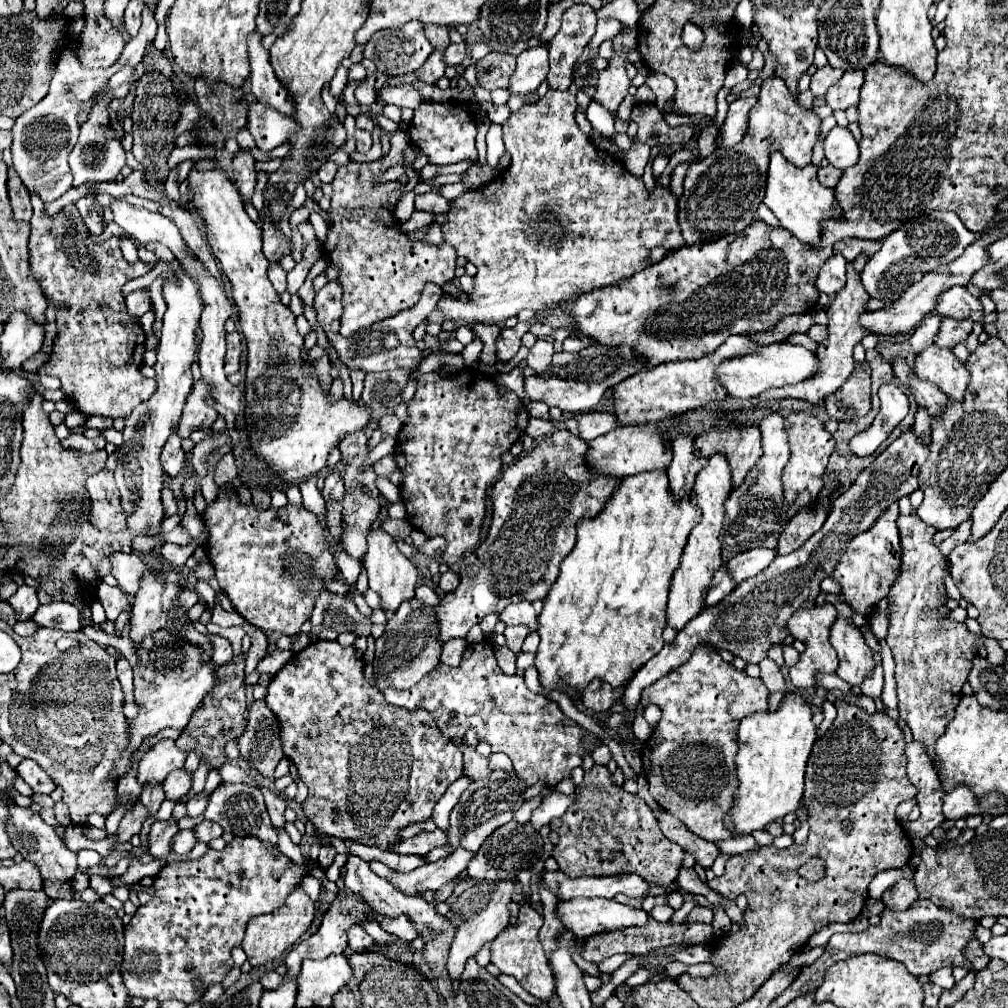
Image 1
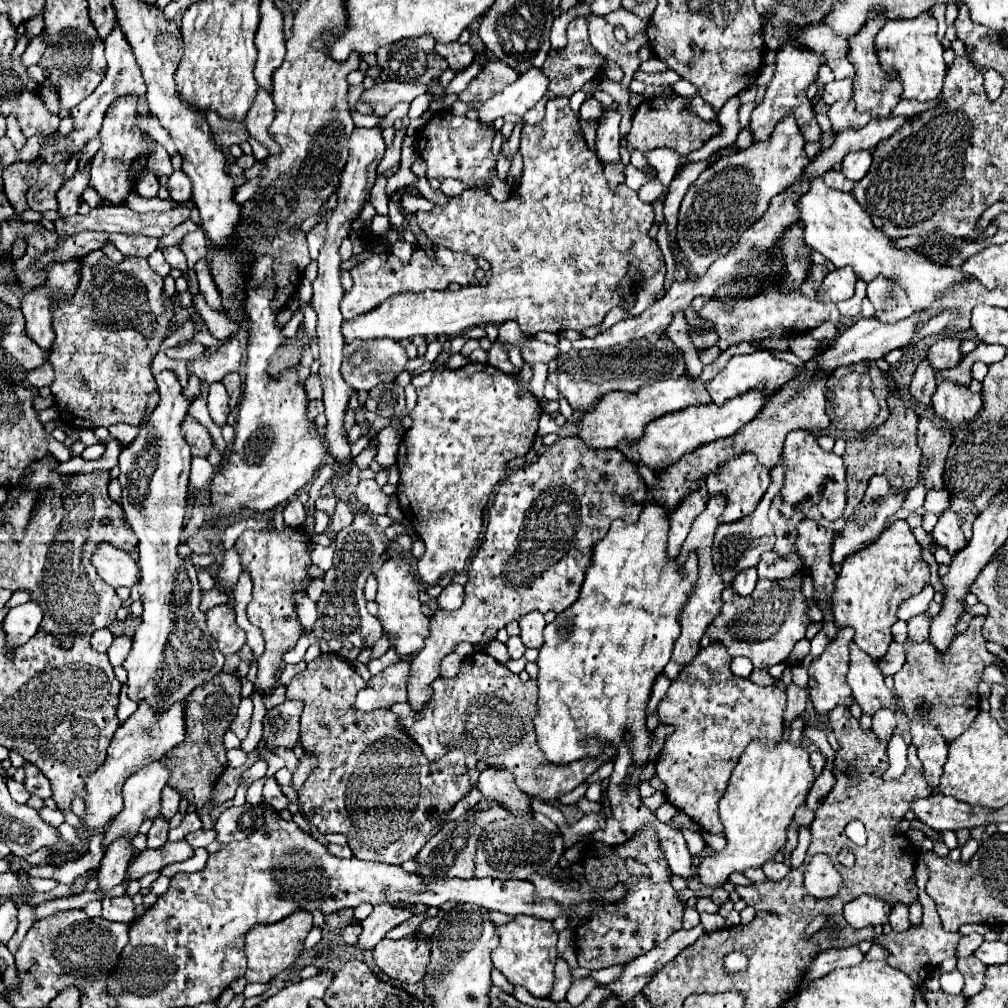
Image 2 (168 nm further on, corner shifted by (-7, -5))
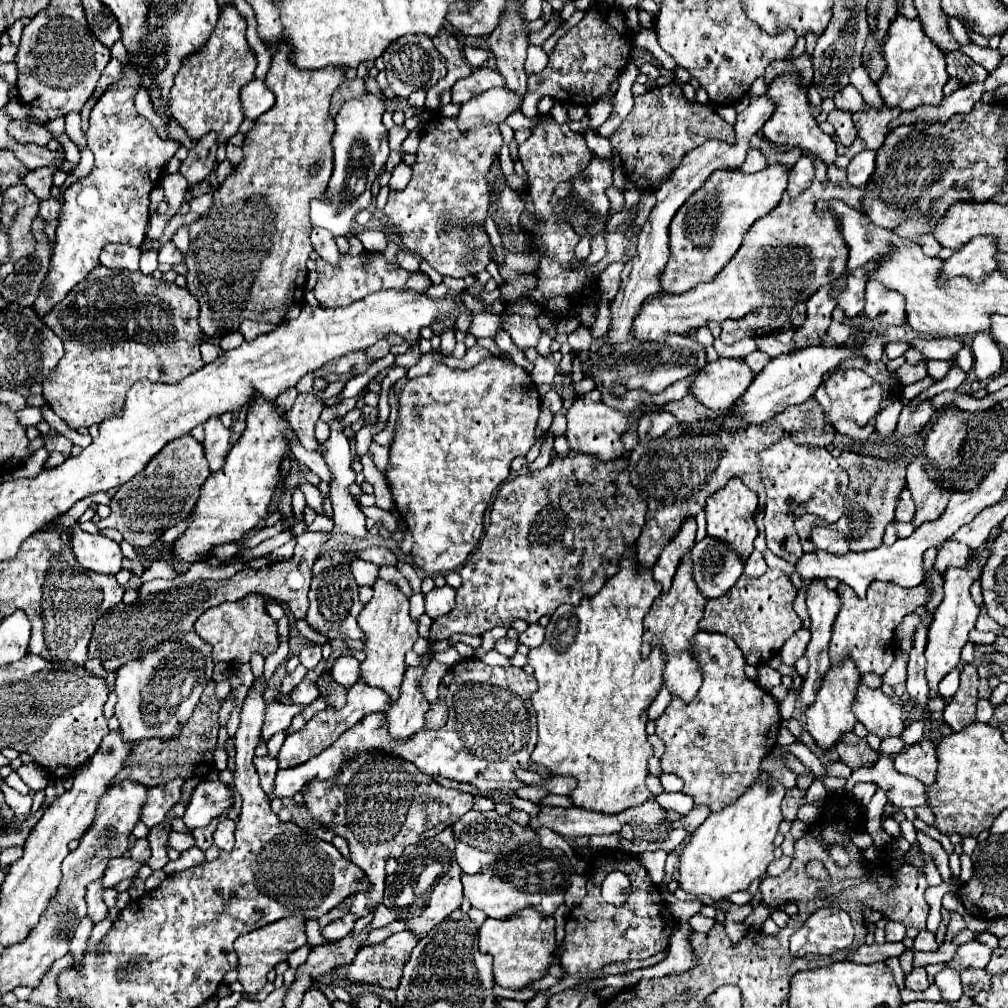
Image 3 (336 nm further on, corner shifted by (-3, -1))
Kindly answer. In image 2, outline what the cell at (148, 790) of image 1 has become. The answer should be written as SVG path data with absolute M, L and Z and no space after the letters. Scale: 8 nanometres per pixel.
M156 817L152 823L152 829L148 831L148 849L160 849L168 841L168 821L162 817Z

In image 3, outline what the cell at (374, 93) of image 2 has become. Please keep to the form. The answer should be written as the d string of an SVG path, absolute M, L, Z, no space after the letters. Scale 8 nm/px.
M356 77L356 79L352 79L352 81L350 81L350 79L344 81L344 83L336 89L336 93L334 93L334 97L332 97L332 107L330 107L332 117L340 111L340 105L344 105L344 101L356 99L356 97L364 97L364 93L368 93L364 79Z

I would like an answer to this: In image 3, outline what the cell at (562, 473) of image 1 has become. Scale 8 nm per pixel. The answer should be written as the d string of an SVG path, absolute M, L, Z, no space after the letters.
M568 451L566 457L560 457L556 455L548 467L540 469L540 471L528 471L520 477L516 477L514 481L506 481L500 485L498 493L496 493L496 501L492 503L492 509L490 509L490 525L478 545L476 551L470 553L468 561L462 565L460 569L460 577L462 577L462 587L458 589L456 593L456 607L452 609L452 613L432 621L432 627L430 627L430 637L428 637L428 653L424 653L420 657L420 665L416 667L408 667L406 673L404 673L404 681L402 681L402 687L400 687L400 697L390 705L390 709L386 711L386 719L388 719L388 731L392 737L400 737L400 739L408 739L410 735L418 733L422 727L424 727L424 713L428 711L428 701L424 697L424 693L420 693L420 677L424 675L424 669L426 665L432 661L434 657L434 649L432 649L432 643L436 641L442 641L442 639L450 639L454 633L466 633L466 635L482 635L494 627L510 627L516 619L524 619L528 623L536 623L542 615L552 615L562 603L570 603L570 605L576 605L582 597L590 597L594 593L598 593L604 585L604 581L608 577L612 577L616 571L618 571L618 561L622 559L624 551L626 551L626 545L630 543L636 543L636 539L640 537L640 531L642 531L642 525L644 525L644 515L646 515L646 503L640 501L638 503L638 491L636 487L632 487L632 483L628 481L628 459L620 457L620 459L614 459L614 461L600 461L598 457L594 455L586 455L586 453L576 453L576 451Z

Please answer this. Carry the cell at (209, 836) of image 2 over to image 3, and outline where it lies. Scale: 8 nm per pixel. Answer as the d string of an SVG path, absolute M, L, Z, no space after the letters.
M172 831L168 841L170 841L170 845L172 845L176 851L186 851L186 849L194 847L194 835L192 835L192 833L178 833L178 831Z

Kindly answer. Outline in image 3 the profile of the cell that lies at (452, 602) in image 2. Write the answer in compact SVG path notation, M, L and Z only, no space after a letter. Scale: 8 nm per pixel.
M444 585L440 589L432 589L426 595L426 615L430 619L436 619L436 617L450 613L454 607L454 597L456 597L456 589L452 589L450 585Z

